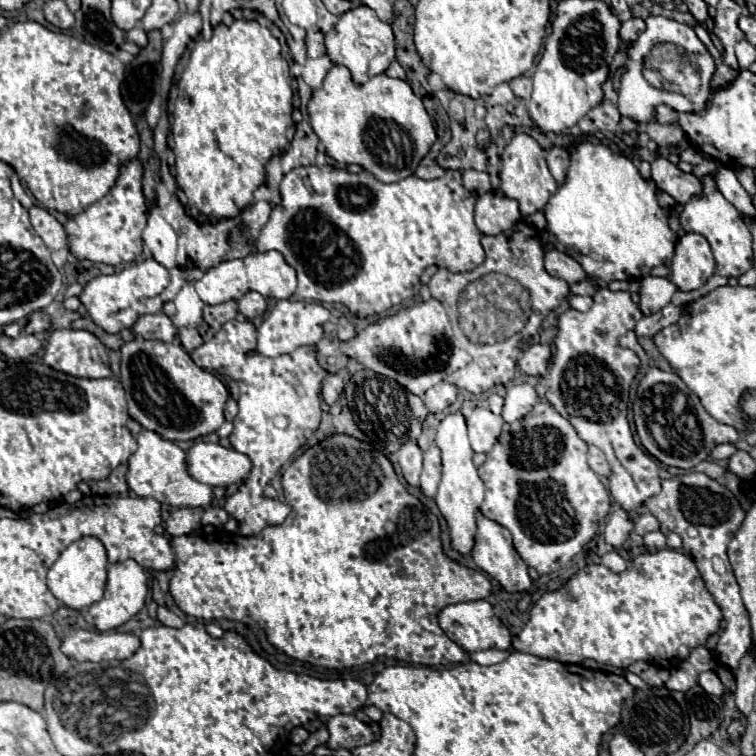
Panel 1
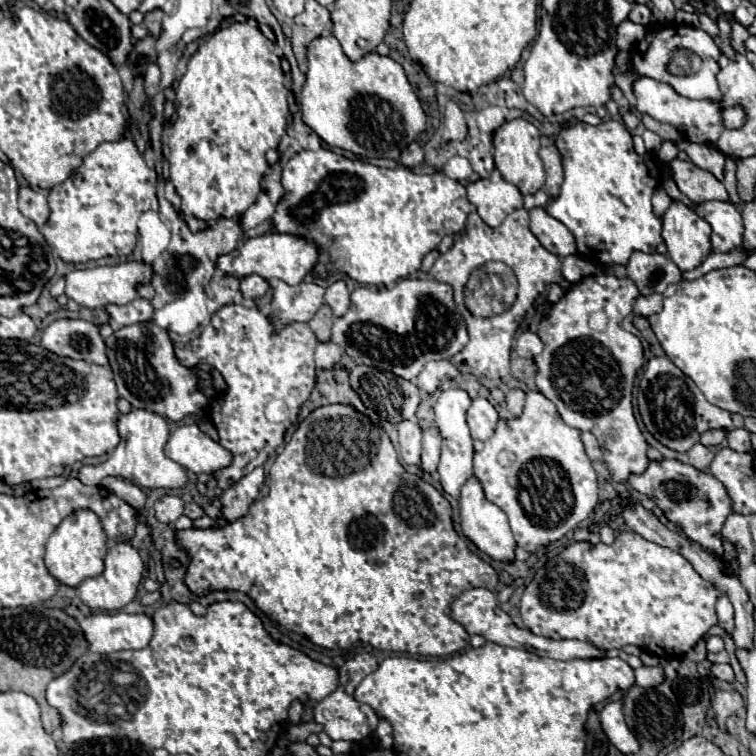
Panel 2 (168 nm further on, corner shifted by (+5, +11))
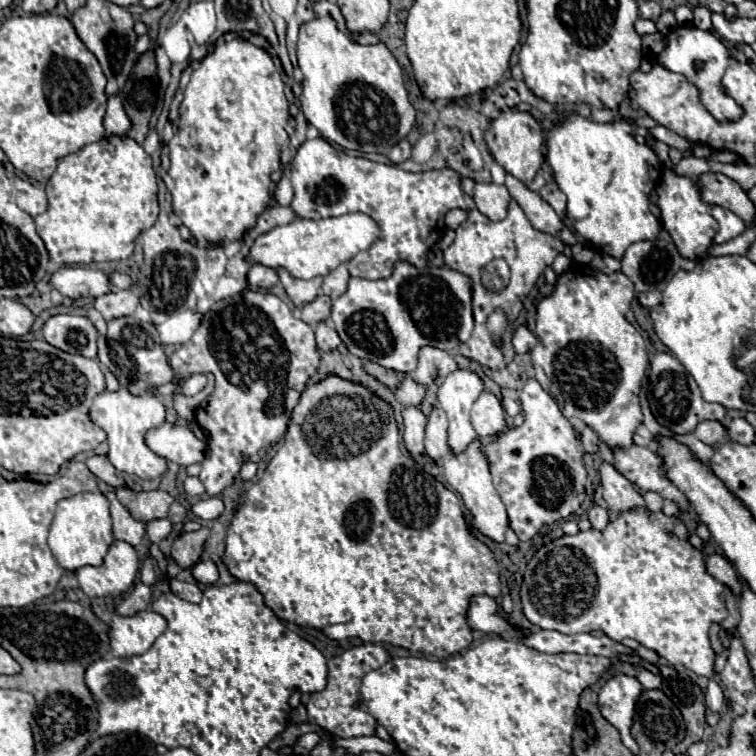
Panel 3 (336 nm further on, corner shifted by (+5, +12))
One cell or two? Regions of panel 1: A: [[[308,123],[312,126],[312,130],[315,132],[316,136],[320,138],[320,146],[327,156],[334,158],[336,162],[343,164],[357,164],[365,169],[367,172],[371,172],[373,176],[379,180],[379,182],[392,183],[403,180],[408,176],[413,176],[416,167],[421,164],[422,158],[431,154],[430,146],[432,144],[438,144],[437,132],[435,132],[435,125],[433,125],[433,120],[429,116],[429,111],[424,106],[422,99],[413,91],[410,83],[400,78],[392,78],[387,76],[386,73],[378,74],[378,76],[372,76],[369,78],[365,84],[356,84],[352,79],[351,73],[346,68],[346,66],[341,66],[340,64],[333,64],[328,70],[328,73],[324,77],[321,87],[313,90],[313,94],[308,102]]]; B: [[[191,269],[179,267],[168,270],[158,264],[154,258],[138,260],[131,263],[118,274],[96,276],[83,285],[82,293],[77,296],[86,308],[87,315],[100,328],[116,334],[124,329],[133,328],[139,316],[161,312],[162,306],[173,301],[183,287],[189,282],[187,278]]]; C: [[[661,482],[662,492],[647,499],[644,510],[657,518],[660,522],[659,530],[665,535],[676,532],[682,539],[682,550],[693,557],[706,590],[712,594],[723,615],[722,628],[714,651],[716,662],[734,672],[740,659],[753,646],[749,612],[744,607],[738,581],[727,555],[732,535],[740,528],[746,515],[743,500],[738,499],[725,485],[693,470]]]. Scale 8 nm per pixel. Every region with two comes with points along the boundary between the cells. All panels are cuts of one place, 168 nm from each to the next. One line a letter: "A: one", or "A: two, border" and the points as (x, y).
A: one
B: one
C: one

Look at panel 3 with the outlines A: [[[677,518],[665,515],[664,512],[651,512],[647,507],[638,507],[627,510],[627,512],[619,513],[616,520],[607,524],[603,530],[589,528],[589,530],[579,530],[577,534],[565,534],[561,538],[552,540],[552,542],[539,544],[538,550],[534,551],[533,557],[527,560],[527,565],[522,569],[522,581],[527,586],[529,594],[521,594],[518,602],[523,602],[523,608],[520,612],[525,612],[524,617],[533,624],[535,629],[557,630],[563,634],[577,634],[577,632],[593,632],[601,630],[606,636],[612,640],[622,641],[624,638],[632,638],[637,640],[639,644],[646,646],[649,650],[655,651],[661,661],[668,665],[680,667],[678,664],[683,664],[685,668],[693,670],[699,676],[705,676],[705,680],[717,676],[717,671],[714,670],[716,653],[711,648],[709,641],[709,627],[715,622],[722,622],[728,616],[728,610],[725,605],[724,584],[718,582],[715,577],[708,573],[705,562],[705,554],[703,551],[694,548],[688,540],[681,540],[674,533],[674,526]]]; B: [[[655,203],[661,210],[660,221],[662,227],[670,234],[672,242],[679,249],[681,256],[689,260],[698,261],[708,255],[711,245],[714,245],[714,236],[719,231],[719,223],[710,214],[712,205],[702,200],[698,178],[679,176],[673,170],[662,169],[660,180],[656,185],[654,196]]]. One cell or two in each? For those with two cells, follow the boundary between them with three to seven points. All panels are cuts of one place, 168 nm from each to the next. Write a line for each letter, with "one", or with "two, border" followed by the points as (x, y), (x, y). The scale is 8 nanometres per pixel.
A: one
B: one

